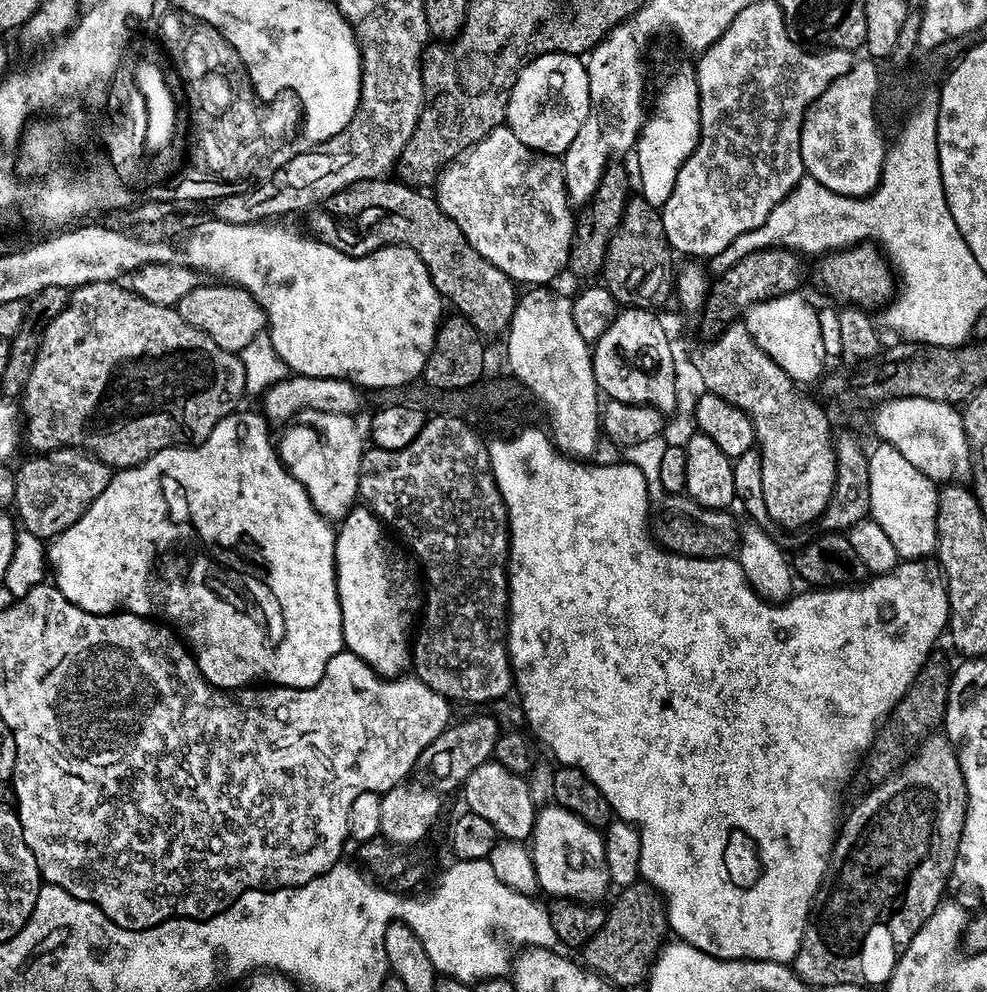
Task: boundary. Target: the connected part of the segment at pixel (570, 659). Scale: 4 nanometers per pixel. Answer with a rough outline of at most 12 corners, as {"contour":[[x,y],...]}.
{"contour":[[524,428],[508,657],[668,927],[795,961],[948,626],[923,559],[760,599]]}

